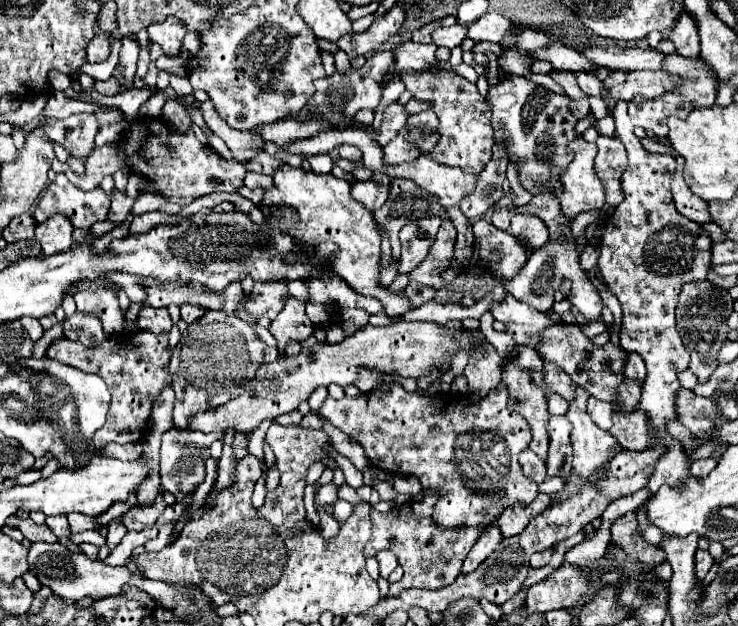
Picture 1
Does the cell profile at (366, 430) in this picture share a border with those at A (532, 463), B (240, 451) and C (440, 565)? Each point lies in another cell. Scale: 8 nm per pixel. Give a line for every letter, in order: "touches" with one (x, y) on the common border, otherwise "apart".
A: touches (522, 468)
B: apart
C: touches (438, 525)

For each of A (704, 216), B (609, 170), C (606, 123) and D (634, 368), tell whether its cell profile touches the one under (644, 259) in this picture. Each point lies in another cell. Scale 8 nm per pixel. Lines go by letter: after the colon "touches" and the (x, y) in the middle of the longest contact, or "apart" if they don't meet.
A: touches (674, 202)
B: touches (624, 170)
C: touches (614, 124)
D: touches (644, 363)

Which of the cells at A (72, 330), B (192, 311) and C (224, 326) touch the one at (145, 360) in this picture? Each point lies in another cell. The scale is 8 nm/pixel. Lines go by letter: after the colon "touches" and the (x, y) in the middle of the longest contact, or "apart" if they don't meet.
A: touches (82, 342)
B: apart
C: touches (168, 367)

